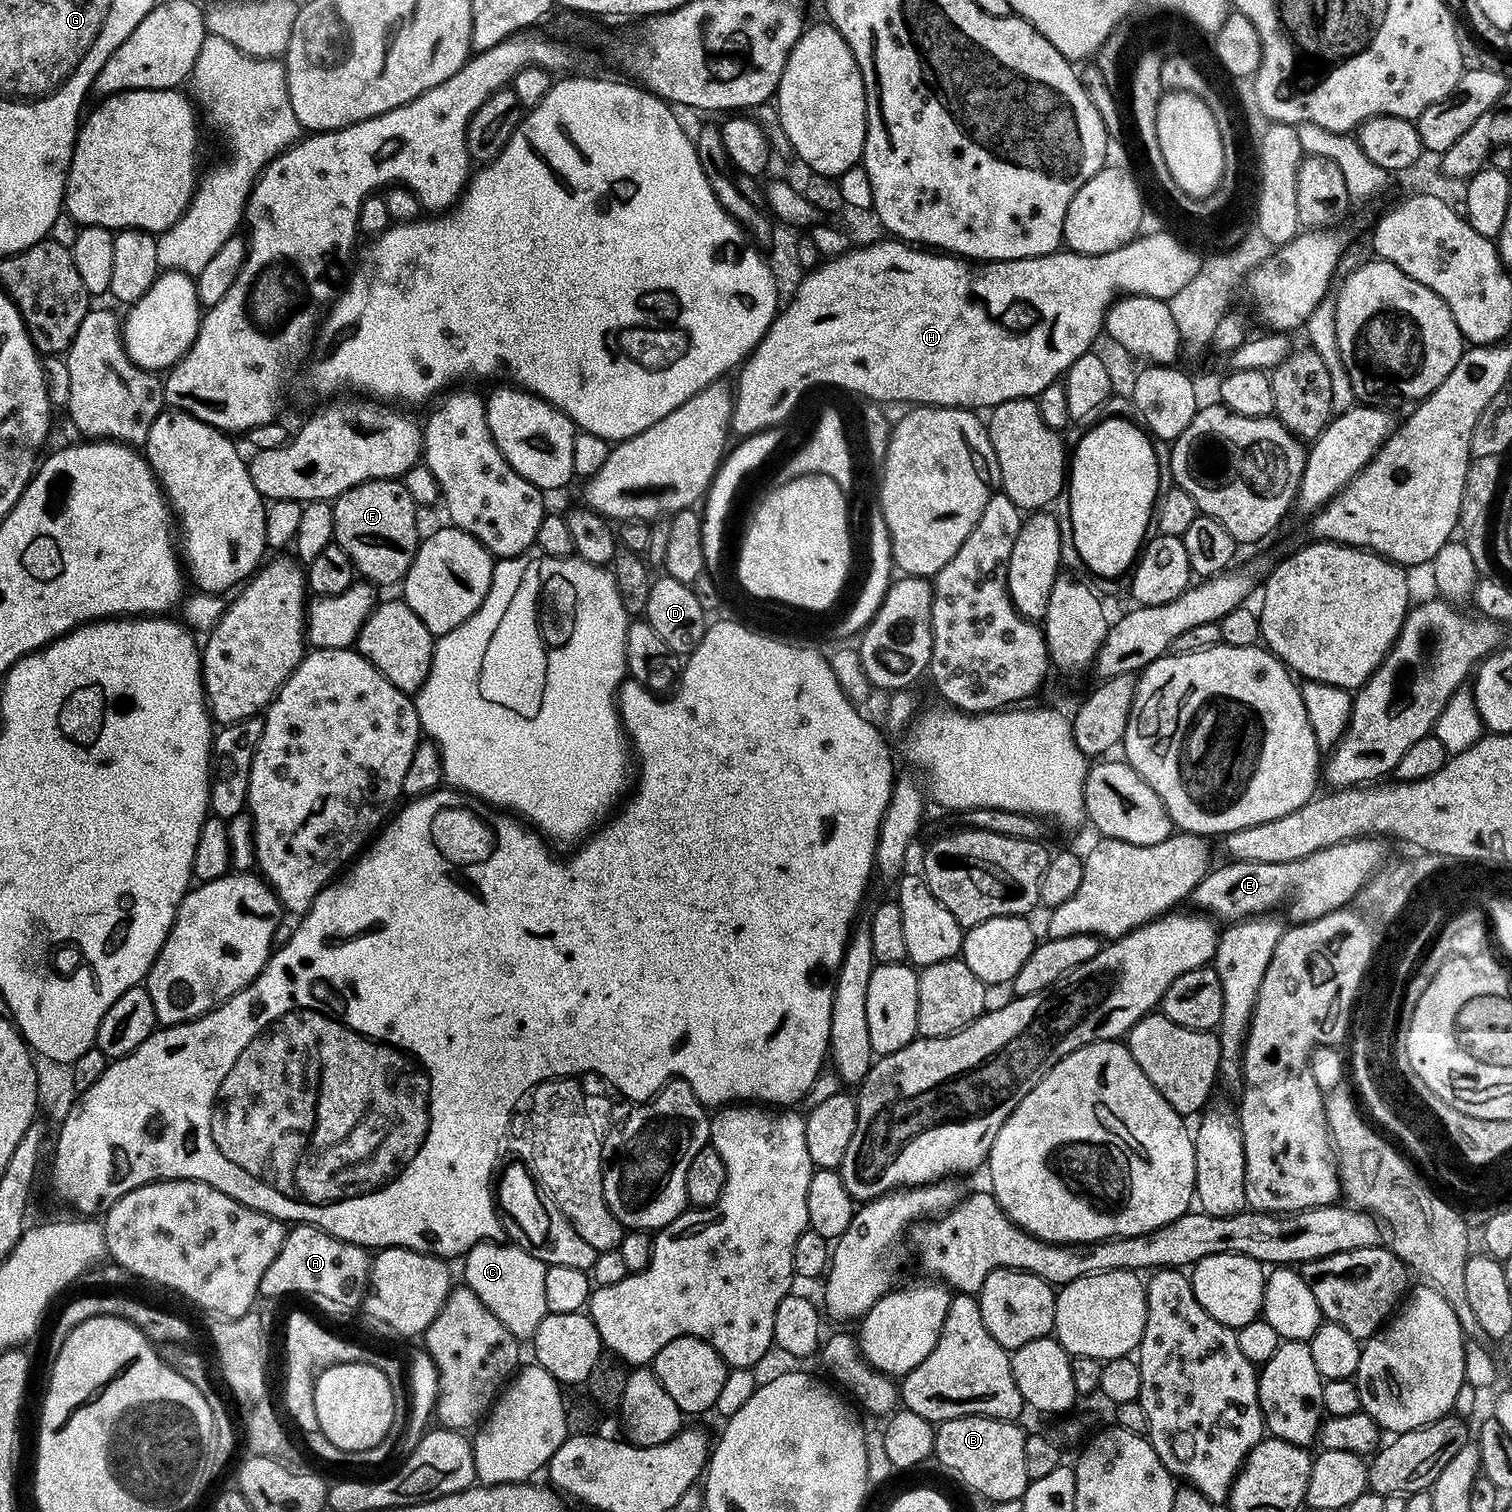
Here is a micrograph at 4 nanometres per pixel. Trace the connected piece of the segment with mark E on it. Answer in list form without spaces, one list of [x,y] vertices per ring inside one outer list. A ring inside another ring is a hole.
[[[1380,838],[1344,840],[1294,862],[1232,860],[1208,871],[1192,891],[1190,900],[1200,907],[1197,909],[1201,913],[1223,922],[1259,917],[1289,901],[1292,902],[1288,908],[1289,921],[1313,920],[1336,908],[1351,905],[1359,897],[1362,887],[1385,863],[1384,844]]]

